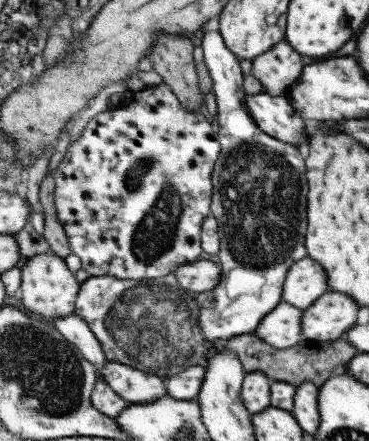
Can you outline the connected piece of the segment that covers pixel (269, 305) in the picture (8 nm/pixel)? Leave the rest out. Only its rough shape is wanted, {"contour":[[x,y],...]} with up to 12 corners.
{"contour":[[200,33],[222,144],[206,341],[255,332],[307,256],[307,166]]}

